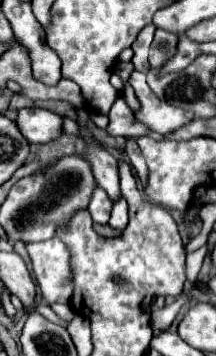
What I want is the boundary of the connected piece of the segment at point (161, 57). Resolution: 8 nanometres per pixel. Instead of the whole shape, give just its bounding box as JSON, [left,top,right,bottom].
[148,29,178,69]

